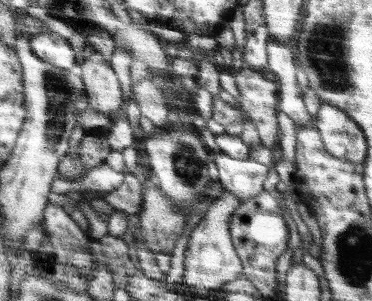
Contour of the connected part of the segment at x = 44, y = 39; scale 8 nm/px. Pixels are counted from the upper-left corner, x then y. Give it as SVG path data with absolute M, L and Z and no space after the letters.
M53 31L35 34L34 38L31 38L31 49L43 61L47 61L57 68L73 71L73 66L77 66L71 44L63 36Z

